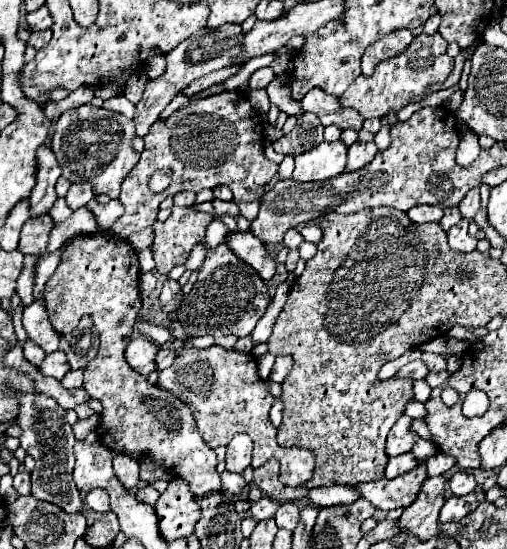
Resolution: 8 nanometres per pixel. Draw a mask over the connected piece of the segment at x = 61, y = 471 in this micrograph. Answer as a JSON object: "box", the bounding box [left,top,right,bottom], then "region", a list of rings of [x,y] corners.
{"box":[16,394,84,514],"region":[[[16,394],[20,402],[18,412],[18,426],[22,428],[20,446],[26,450],[28,456],[36,460],[36,468],[32,472],[32,496],[38,500],[46,500],[52,504],[58,504],[62,510],[76,514],[82,512],[84,500],[78,492],[72,470],[74,470],[74,434],[70,424],[66,422],[66,410],[58,406],[58,402],[46,394],[30,396],[30,394]]]}

